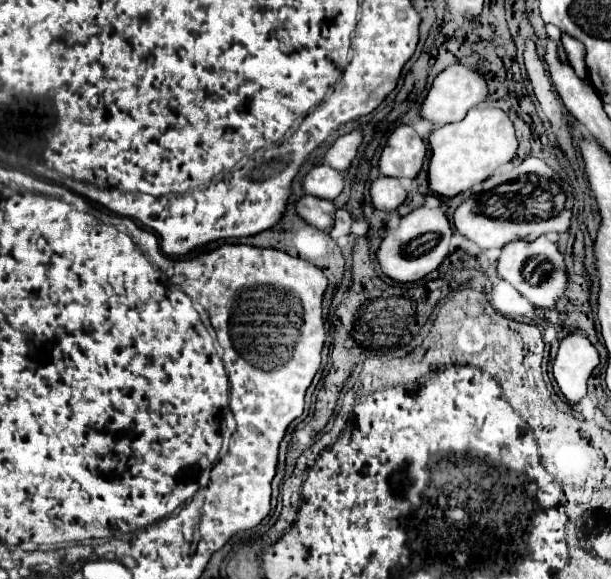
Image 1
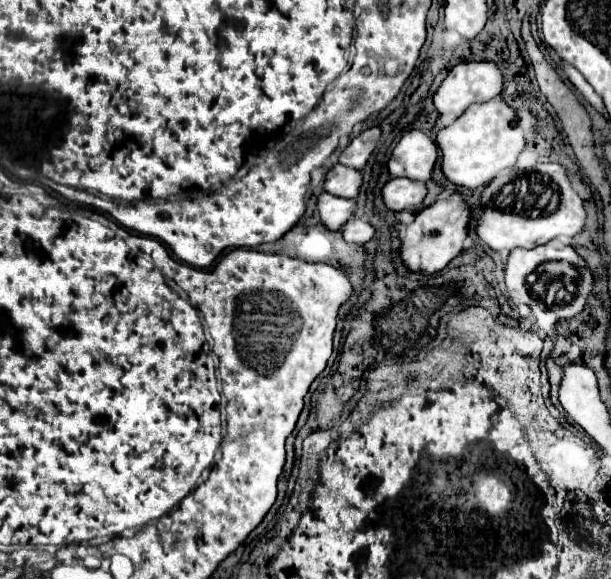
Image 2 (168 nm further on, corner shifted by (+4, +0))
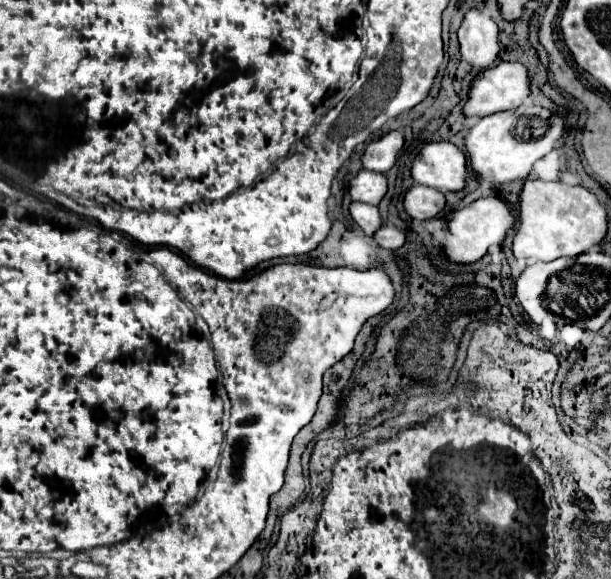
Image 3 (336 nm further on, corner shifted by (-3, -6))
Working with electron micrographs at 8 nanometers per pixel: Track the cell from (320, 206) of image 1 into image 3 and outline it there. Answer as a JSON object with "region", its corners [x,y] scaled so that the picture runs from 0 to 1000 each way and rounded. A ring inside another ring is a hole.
{"region":[[[573,351],[573,375],[589,389],[599,406],[609,406],[622,392],[622,368],[619,358],[599,351]]]}

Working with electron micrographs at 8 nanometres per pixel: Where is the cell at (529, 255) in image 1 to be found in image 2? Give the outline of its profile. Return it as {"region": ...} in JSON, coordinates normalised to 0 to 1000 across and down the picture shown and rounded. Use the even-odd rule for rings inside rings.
{"region":[[[912,413],[869,434],[836,434],[833,454],[827,461],[827,492],[833,499],[836,520],[843,527],[863,527],[869,537],[899,537],[912,551],[935,551],[954,541],[954,530],[961,530],[961,516],[971,503],[971,489],[974,475],[961,451],[935,423],[925,423]]]}

